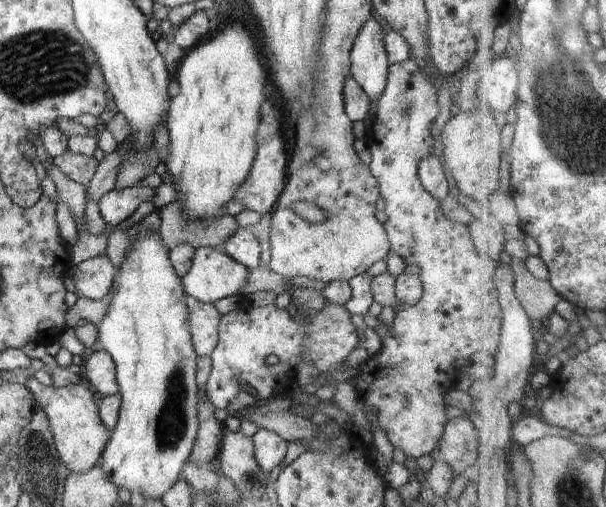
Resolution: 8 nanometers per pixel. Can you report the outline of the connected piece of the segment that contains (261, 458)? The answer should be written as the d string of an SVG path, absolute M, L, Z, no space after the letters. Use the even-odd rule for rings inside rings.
M258 428L256 434L250 438L254 445L256 462L269 474L283 461L288 443L265 428Z

